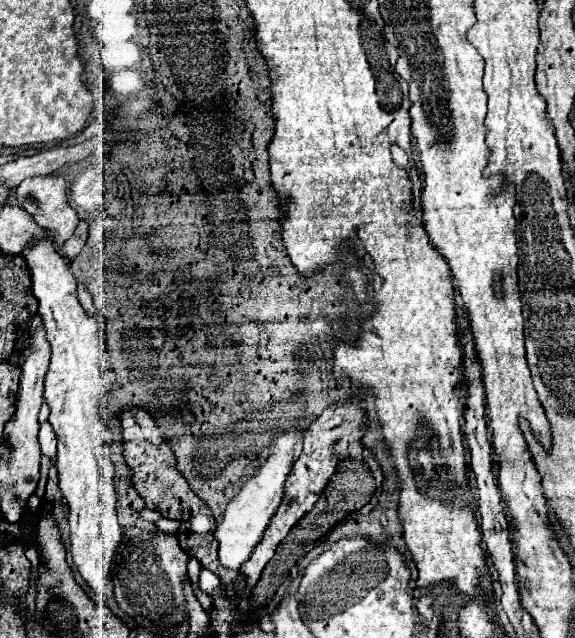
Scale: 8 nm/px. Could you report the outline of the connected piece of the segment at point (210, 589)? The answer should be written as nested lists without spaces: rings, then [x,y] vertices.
[[[201,569],[201,575],[199,575],[199,589],[207,595],[215,595],[219,593],[219,577],[215,577],[211,571],[207,569]]]

